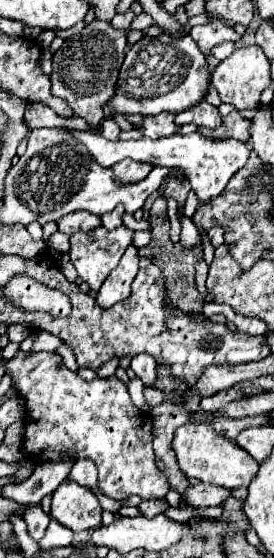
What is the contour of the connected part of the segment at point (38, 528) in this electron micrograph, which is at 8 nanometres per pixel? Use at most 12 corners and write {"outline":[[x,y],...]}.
{"outline":[[28,506],[28,534],[38,542],[50,516],[40,506]]}

